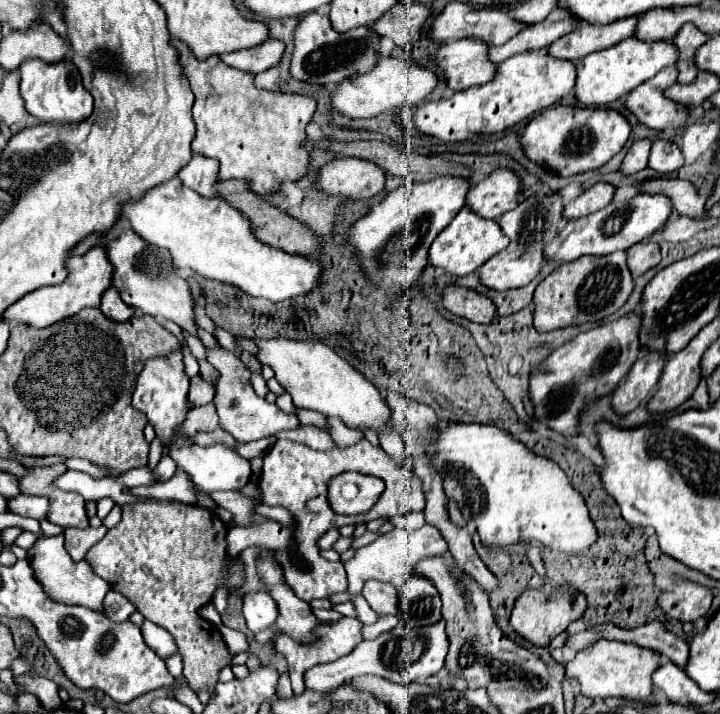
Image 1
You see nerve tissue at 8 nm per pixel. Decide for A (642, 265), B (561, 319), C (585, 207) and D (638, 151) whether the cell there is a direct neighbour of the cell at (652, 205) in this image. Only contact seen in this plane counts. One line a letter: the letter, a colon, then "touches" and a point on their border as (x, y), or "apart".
A: touches (636, 243)
B: touches (591, 254)
C: touches (590, 213)
D: apart

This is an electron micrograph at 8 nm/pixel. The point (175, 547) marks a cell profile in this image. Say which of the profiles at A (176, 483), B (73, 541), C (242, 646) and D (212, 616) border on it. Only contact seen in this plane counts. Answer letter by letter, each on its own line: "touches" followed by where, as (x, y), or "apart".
A: touches (175, 500)
B: touches (96, 543)
C: touches (224, 641)
D: touches (205, 618)

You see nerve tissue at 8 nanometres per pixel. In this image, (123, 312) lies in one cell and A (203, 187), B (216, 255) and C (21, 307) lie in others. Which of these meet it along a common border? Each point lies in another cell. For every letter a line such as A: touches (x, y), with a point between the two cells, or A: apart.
A: apart
B: apart
C: touches (101, 295)

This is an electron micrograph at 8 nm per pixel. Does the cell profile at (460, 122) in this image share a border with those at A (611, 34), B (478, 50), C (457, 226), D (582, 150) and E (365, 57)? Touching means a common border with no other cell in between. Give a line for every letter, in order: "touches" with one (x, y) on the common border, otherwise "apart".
A: touches (557, 57)
B: touches (480, 84)
C: apart
D: touches (544, 108)
E: apart

